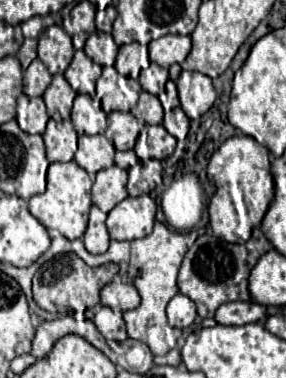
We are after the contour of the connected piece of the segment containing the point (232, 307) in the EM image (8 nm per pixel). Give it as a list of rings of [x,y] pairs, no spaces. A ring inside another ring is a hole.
[[[236,300],[236,302],[222,304],[216,310],[214,320],[222,326],[244,326],[244,324],[250,324],[250,322],[258,322],[264,316],[266,316],[266,308],[262,304]]]

